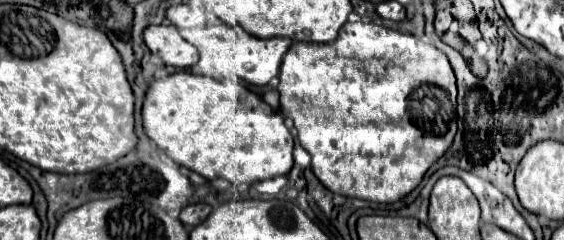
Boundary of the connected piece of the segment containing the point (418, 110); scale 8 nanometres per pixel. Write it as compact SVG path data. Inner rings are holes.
M345 23L333 43L293 41L279 69L277 91L281 113L293 119L297 141L311 155L315 177L345 197L375 203L403 199L451 147L457 133L457 87L445 53L409 33L375 23Z

